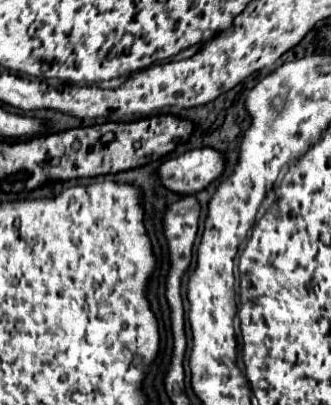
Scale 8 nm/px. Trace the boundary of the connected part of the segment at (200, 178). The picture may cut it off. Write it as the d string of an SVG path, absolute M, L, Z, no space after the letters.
M203 147L165 161L159 167L159 175L161 183L167 189L179 195L195 195L203 191L209 183L219 179L225 171L225 165L227 159L221 151L213 147Z

